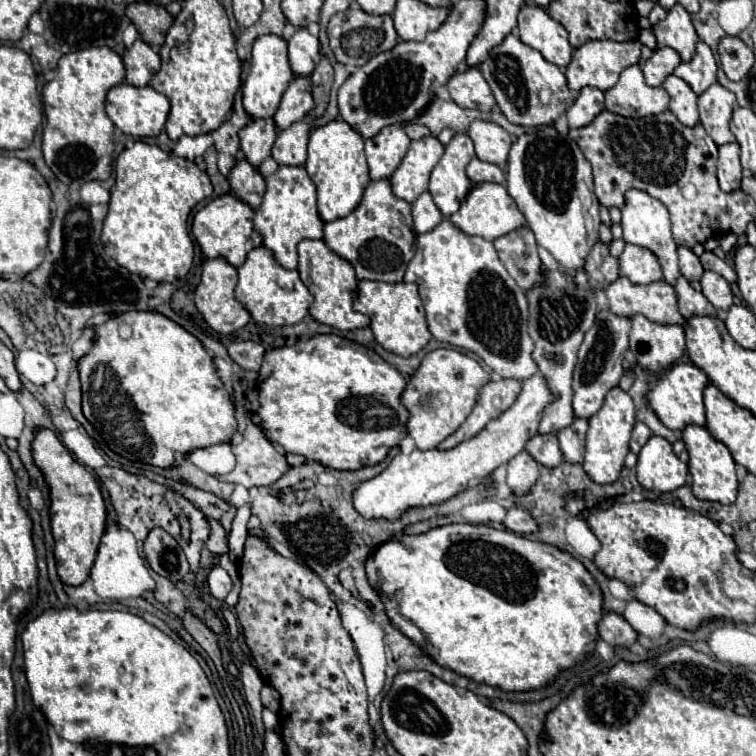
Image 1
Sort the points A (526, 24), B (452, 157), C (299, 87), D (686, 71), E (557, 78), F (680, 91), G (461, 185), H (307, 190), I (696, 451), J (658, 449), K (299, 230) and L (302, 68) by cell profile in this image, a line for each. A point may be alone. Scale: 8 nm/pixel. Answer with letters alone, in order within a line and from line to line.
A
B G
C
D
E
F
H K
I
J
L

